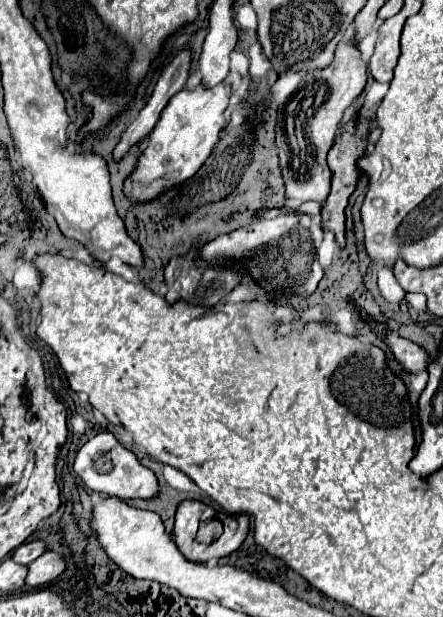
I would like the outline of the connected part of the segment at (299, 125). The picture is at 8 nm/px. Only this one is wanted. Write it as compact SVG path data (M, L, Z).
M348 31L348 37L344 37L344 41L336 49L332 65L328 65L328 69L316 69L308 73L298 85L298 89L278 107L276 145L288 199L320 203L326 201L332 179L326 155L340 129L340 121L346 107L362 93L366 79L366 61L362 59L362 51L354 41L354 33Z

